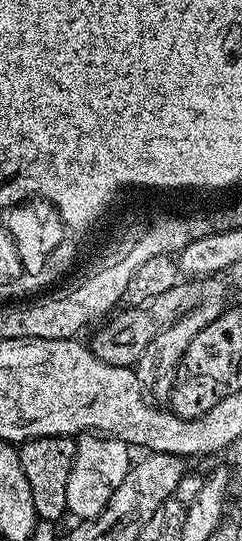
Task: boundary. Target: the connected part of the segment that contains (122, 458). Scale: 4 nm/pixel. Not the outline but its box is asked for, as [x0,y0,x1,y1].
[67,433,131,522]

